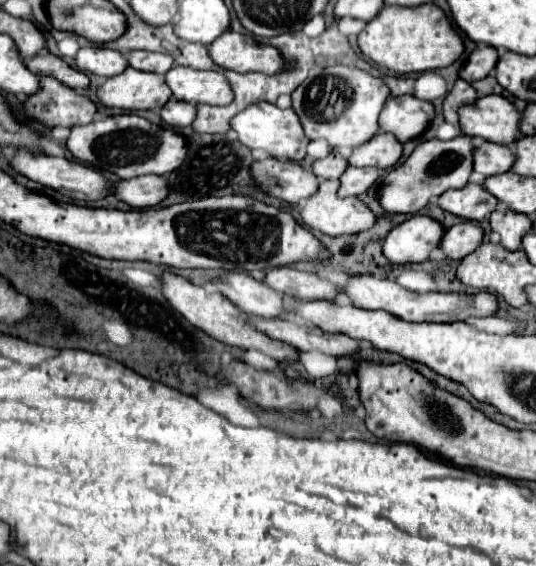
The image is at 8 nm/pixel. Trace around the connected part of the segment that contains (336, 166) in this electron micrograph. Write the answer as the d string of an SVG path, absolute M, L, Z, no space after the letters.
M332 152L328 154L324 160L316 160L312 164L312 172L320 178L320 180L326 180L326 178L340 178L348 168L348 160L340 154L340 152Z

